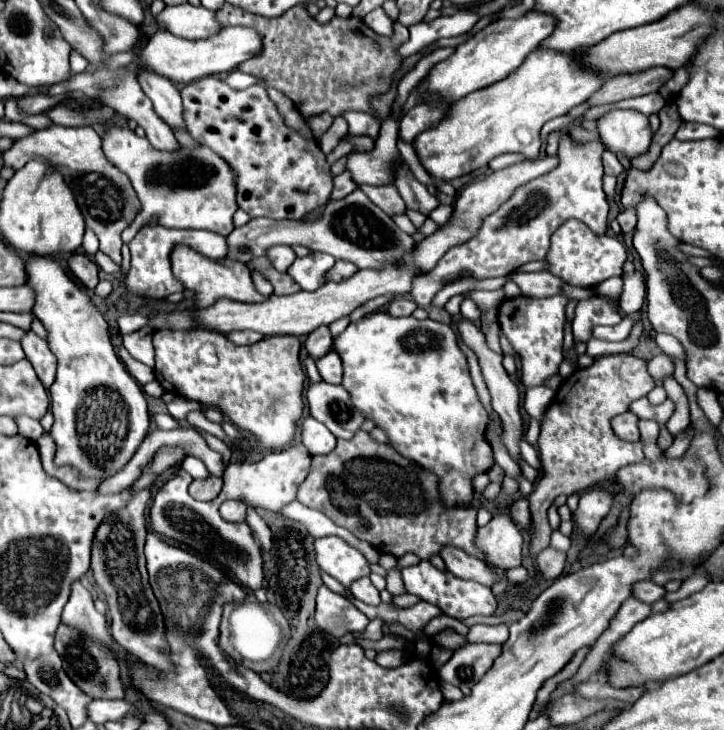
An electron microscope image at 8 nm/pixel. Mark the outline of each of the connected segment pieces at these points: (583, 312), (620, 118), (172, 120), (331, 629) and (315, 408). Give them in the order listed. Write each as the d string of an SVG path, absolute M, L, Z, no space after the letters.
M595 296L577 304L573 320L574 344L579 341L587 342L595 326L615 326L621 322L621 316L615 312L611 304L615 302L603 296Z
M609 110L597 118L597 134L611 148L611 152L623 152L629 158L647 152L653 136L647 116L637 110Z
M139 70L137 82L143 88L143 92L153 102L155 112L171 126L171 128L183 128L185 122L181 116L181 96L179 90L173 86L171 80L163 78L161 74L153 74L151 70Z
M327 586L319 588L315 622L333 638L341 638L347 632L363 632L369 624L365 614L361 614L347 598L331 592Z
M329 382L311 384L307 390L307 400L311 416L325 424L337 438L353 438L365 422L363 414L355 410L351 396L343 386Z

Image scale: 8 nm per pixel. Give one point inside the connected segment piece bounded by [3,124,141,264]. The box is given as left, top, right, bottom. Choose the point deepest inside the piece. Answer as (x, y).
(106, 199)

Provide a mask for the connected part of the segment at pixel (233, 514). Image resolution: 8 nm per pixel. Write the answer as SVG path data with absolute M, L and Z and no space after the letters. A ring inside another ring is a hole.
M227 500L221 504L221 516L229 522L243 522L245 520L245 506L239 500Z

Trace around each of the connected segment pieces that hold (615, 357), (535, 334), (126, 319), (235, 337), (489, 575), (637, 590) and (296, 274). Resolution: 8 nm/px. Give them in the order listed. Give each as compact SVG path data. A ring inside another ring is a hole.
M611 354L597 358L589 368L575 370L563 380L557 390L555 402L545 412L539 436L539 452L543 478L535 492L529 496L531 510L531 544L529 552L537 556L549 546L551 526L547 522L547 510L559 494L573 494L581 488L589 488L603 480L615 478L617 470L629 464L643 462L643 442L625 442L611 430L611 418L629 410L629 404L643 398L653 388L653 378L647 372L647 364L631 354Z
M555 294L549 298L505 298L497 310L497 322L501 332L507 336L511 346L521 354L523 360L523 384L539 386L545 378L559 372L563 360L563 330L565 330L565 306L569 298Z
M121 314L117 318L117 326L119 326L121 334L129 334L129 332L135 332L139 328L145 328L147 326L147 316L141 316L141 314Z
M231 332L231 334L225 334L225 338L229 338L231 342L235 344L253 344L253 342L259 342L263 336L259 332Z
M445 546L445 550L441 550L439 556L443 558L447 570L453 572L455 576L459 576L459 578L483 582L485 586L493 586L493 582L497 580L495 572L487 570L487 566L479 558L465 554L465 550L459 550L459 548L453 548L453 546Z
M643 580L643 582L635 584L635 588L633 588L633 596L647 602L647 604L653 604L653 602L661 600L665 594L667 594L667 590L659 584L651 582L651 580Z
M311 252L305 258L297 258L291 264L289 274L301 286L301 290L315 292L327 282L327 272L333 268L333 264L335 264L335 258L331 258L329 254Z

